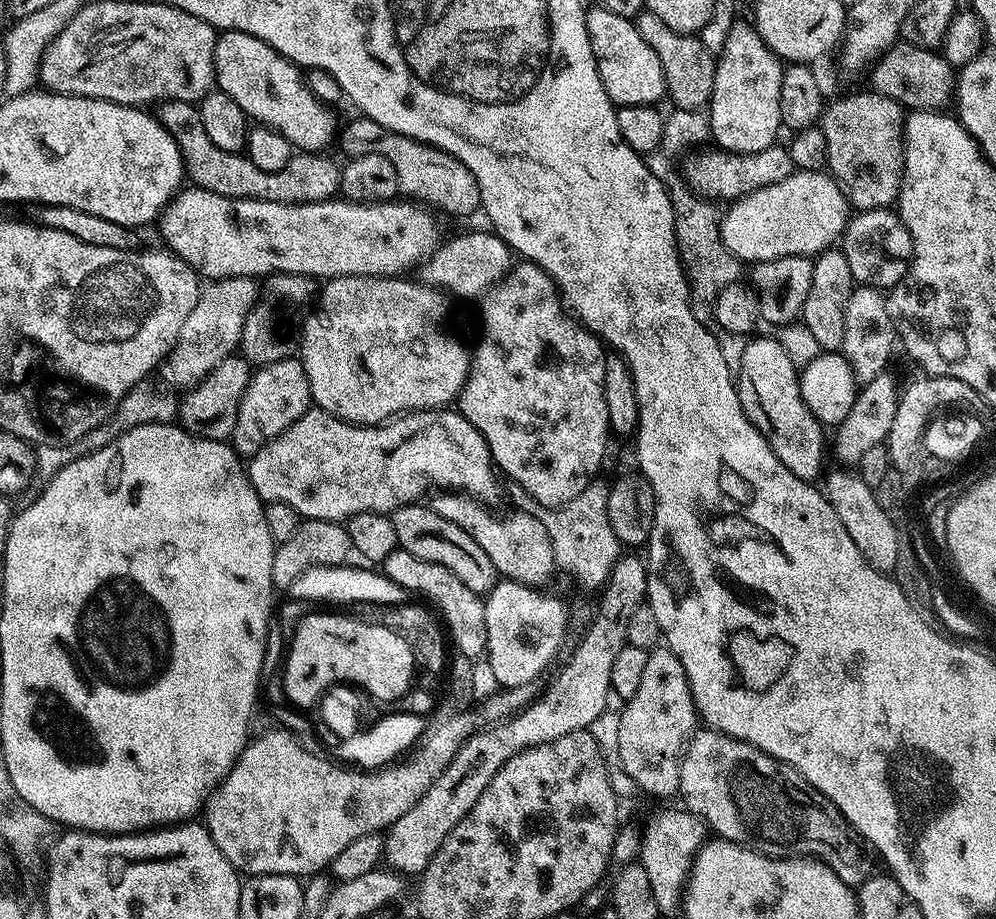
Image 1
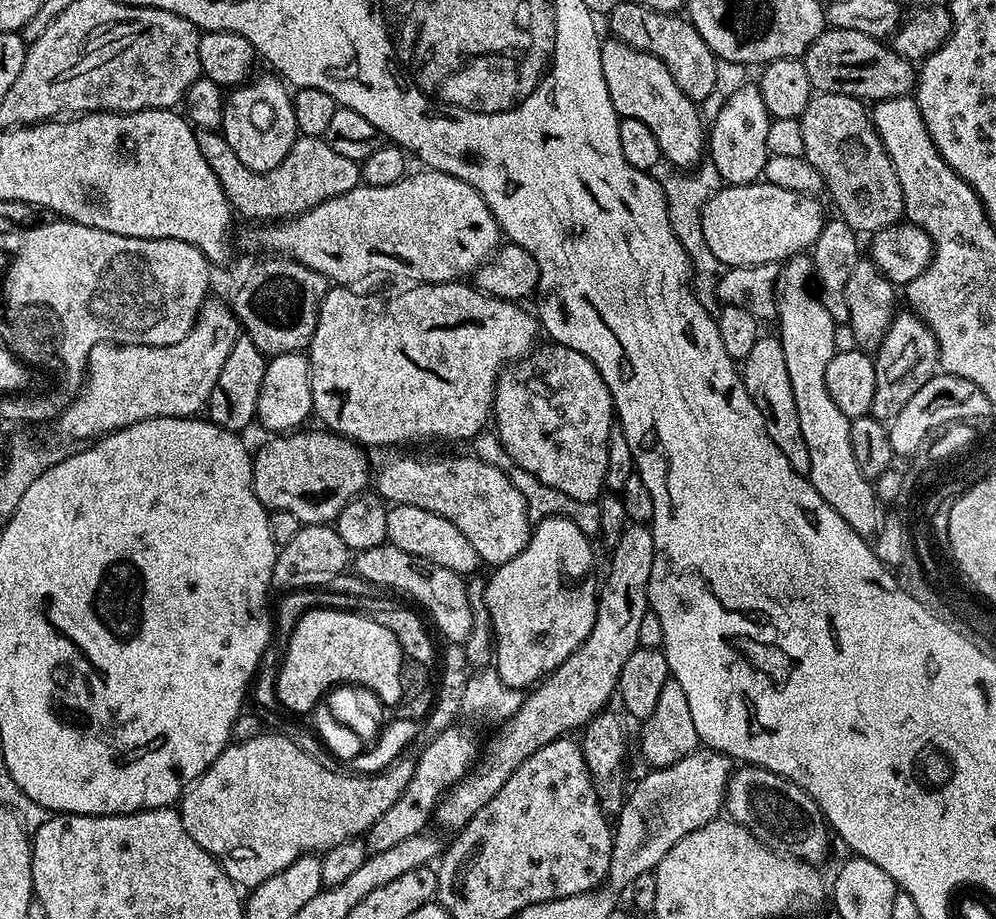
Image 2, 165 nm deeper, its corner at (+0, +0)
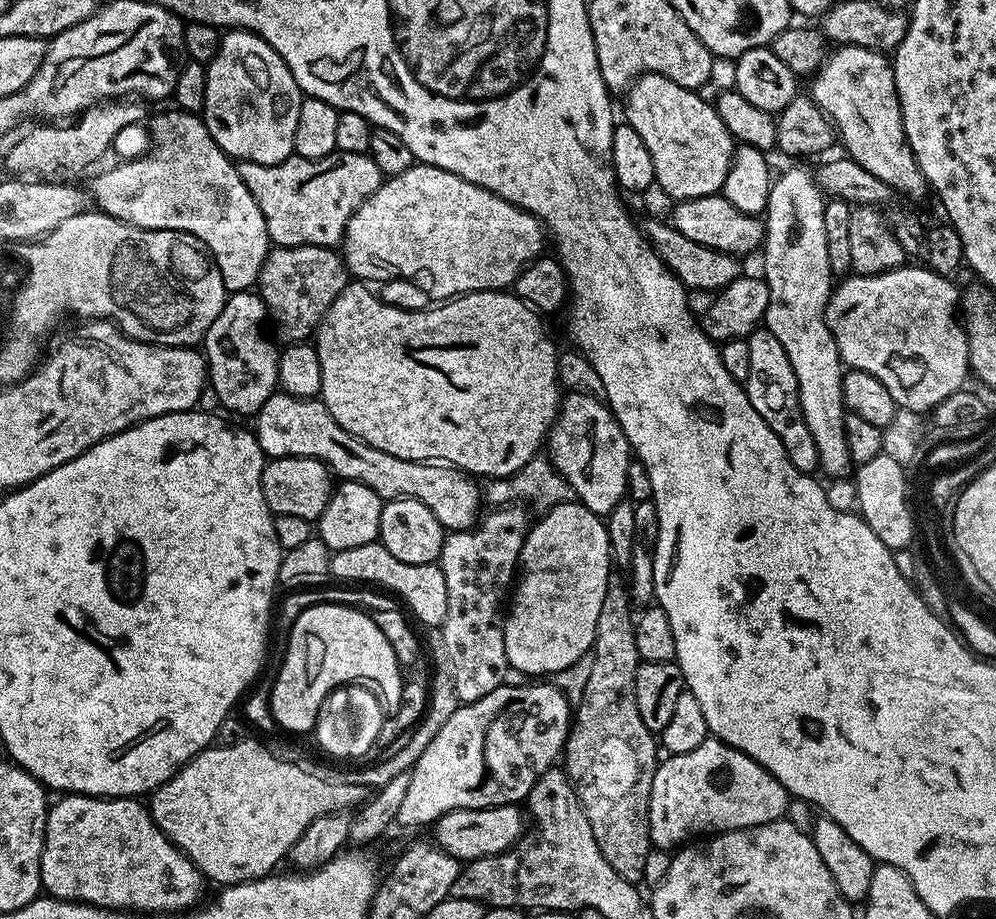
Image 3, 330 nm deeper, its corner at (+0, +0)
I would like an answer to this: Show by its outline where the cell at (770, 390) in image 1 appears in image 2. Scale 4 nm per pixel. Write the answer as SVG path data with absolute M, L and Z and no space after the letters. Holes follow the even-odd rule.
M761 334L758 342L754 342L750 354L746 354L742 362L742 375L754 406L758 406L766 422L766 434L770 434L774 446L778 446L778 450L786 454L786 462L790 462L790 466L794 466L796 472L807 474L810 470L810 450L806 450L806 438L802 438L802 425L798 423L798 406L794 406L794 389L790 387L790 374L786 374L786 354L782 354L782 346L775 335Z

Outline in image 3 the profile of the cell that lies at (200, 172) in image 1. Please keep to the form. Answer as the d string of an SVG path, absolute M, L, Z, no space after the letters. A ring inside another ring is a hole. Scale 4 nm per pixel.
M332 152L326 158L311 160L295 154L287 156L277 164L259 164L242 160L236 164L242 182L246 182L246 190L254 194L254 202L258 202L258 210L262 210L262 218L266 218L268 239L273 245L282 248L294 246L318 246L335 249L344 239L344 231L358 206L370 198L381 186L382 174L372 157L362 152Z

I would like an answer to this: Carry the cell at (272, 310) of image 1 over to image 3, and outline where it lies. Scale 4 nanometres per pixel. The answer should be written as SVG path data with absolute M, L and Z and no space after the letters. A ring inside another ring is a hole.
M273 247L264 260L258 281L258 291L264 300L271 331L277 337L280 335L284 342L307 341L322 322L326 310L330 310L334 298L338 298L349 282L350 273L343 259L331 248Z

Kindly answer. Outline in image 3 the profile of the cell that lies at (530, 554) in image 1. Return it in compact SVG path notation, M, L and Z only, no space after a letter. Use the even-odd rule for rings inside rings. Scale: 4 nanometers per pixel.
M278 390L261 406L254 423L256 441L265 457L314 458L326 465L333 477L362 482L362 486L370 486L370 490L385 502L401 500L404 496L414 498L427 506L448 532L461 532L472 527L481 515L482 488L467 472L439 462L403 460L394 458L394 454L385 454L383 450L374 450L374 446L342 430L319 398L303 400Z

